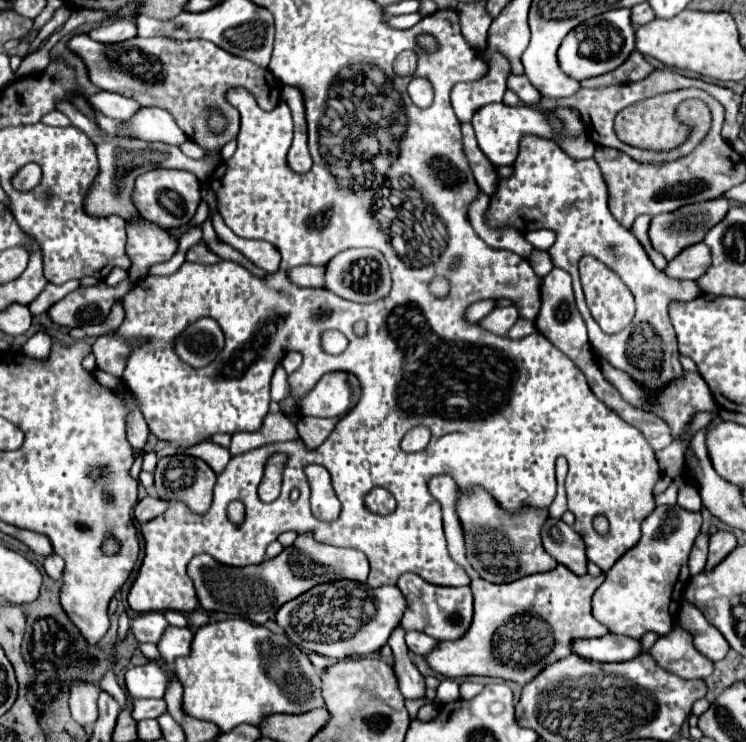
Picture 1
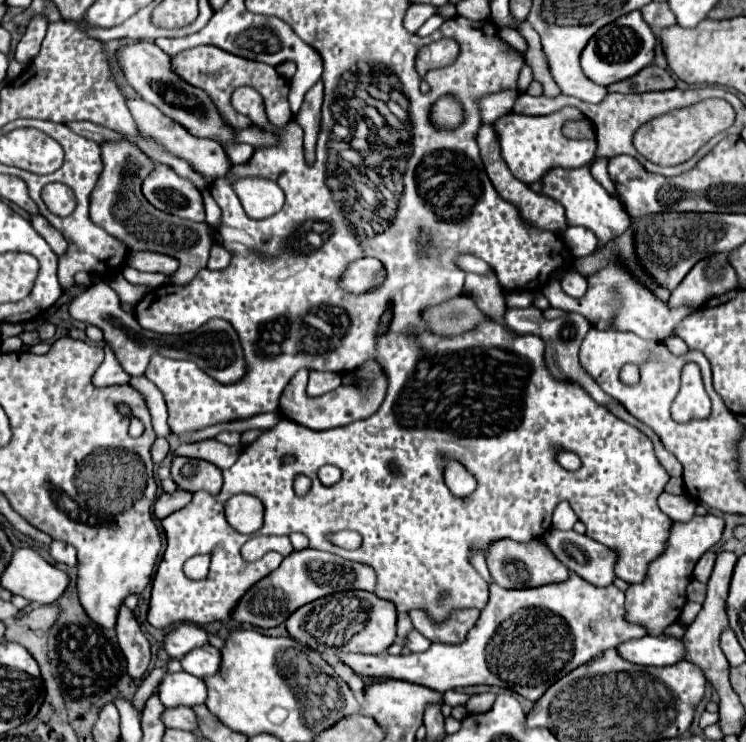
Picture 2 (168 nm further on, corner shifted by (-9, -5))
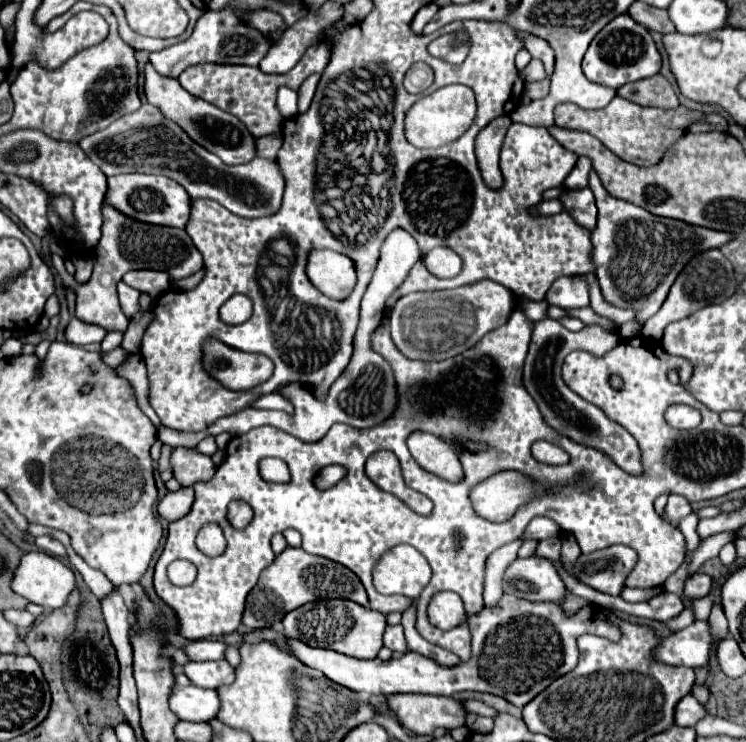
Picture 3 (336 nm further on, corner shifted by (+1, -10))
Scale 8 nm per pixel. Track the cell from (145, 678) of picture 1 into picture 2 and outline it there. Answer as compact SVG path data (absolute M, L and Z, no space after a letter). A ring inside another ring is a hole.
M178 672L178 674L166 674L162 684L158 686L158 696L166 708L176 706L198 706L206 702L206 684L202 678L194 678L192 674Z

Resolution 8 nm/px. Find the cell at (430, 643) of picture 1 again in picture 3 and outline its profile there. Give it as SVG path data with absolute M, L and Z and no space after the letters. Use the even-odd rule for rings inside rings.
M388 625L388 627L386 627L384 645L386 645L390 651L408 653L408 645L406 645L406 639L404 639L404 629L402 629L402 625L394 625L394 627Z

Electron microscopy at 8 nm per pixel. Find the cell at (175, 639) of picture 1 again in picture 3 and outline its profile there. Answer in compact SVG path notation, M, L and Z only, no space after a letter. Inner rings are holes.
M220 659L220 661L188 661L184 665L184 675L198 687L216 689L220 685L228 685L234 679L234 667Z

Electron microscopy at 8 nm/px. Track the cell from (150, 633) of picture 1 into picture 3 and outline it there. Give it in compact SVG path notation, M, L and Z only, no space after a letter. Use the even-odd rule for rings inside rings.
M198 639L184 645L184 653L190 661L208 661L208 659L222 659L226 645L218 639Z

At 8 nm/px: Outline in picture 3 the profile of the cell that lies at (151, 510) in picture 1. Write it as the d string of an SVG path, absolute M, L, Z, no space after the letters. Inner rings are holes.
M182 487L174 493L168 493L158 503L158 515L164 521L176 521L190 511L192 503L194 503L194 491L190 487Z

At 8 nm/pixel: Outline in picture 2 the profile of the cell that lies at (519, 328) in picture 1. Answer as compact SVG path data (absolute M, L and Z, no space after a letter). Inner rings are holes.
M466 273L464 293L472 297L478 308L486 315L496 320L498 324L504 324L505 301L500 291L498 280L494 273L476 275Z

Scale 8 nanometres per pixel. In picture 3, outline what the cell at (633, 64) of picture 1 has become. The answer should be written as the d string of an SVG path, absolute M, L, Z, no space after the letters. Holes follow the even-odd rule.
M652 75L648 79L628 83L616 91L620 97L648 107L662 107L662 109L674 109L678 107L678 97L670 83L662 75Z

